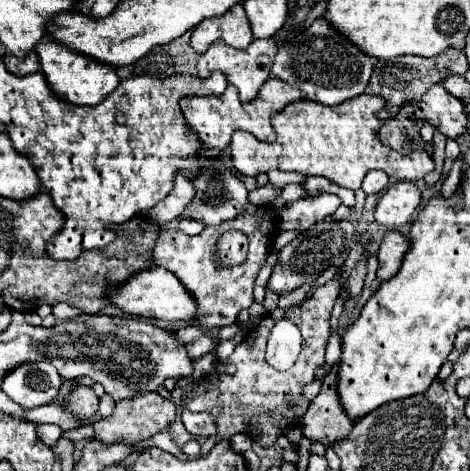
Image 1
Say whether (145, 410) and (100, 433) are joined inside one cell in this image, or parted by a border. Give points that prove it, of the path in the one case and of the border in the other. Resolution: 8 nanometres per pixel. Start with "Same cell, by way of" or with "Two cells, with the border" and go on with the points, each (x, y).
Same cell, by way of (125, 424)

